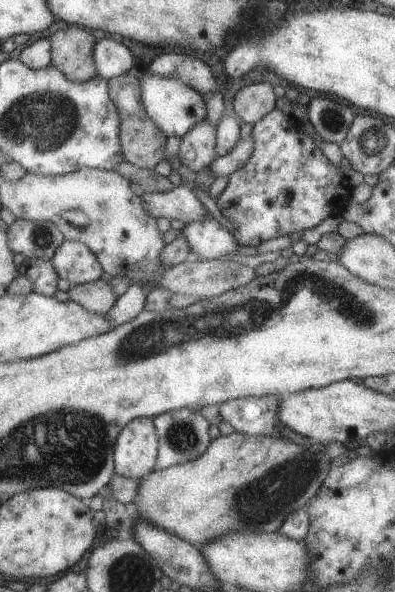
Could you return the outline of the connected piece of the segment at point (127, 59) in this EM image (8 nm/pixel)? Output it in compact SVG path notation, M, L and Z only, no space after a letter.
M111 38L99 40L95 58L99 73L110 80L135 71L134 65L138 63L128 45Z

